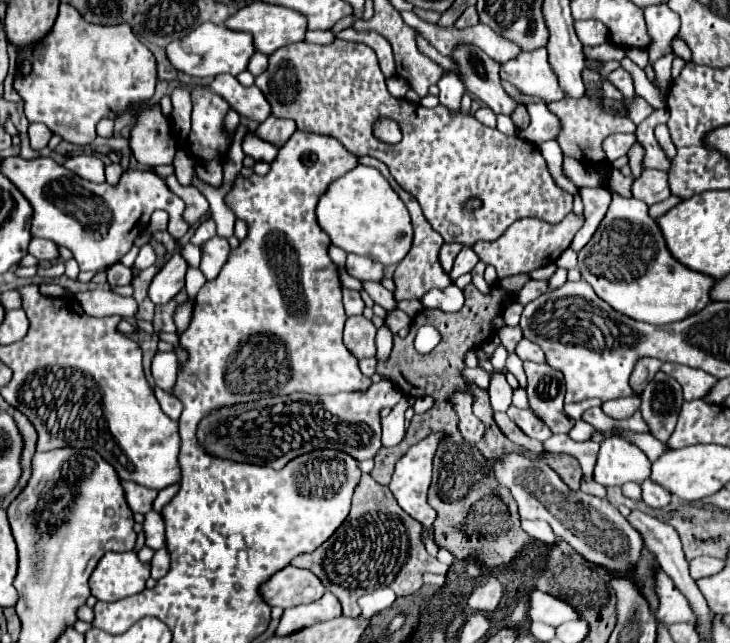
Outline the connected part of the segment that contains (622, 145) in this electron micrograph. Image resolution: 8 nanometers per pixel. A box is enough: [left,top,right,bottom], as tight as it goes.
[602,133,636,163]

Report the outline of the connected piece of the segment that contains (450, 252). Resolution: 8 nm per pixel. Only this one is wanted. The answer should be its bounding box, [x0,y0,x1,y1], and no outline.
[439,243,464,274]

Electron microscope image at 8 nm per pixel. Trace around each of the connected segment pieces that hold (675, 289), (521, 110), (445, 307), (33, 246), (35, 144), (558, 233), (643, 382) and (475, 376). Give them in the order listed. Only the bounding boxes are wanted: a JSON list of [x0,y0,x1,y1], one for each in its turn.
[[578,193,714,325],[512,105,528,131],[422,283,464,311],[28,239,58,261],[28,123,52,151],[472,213,584,279],[630,359,662,395],[462,366,490,389]]

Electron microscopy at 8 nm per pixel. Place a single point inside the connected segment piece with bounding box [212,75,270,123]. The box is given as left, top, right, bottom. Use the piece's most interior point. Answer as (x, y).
(249, 101)

